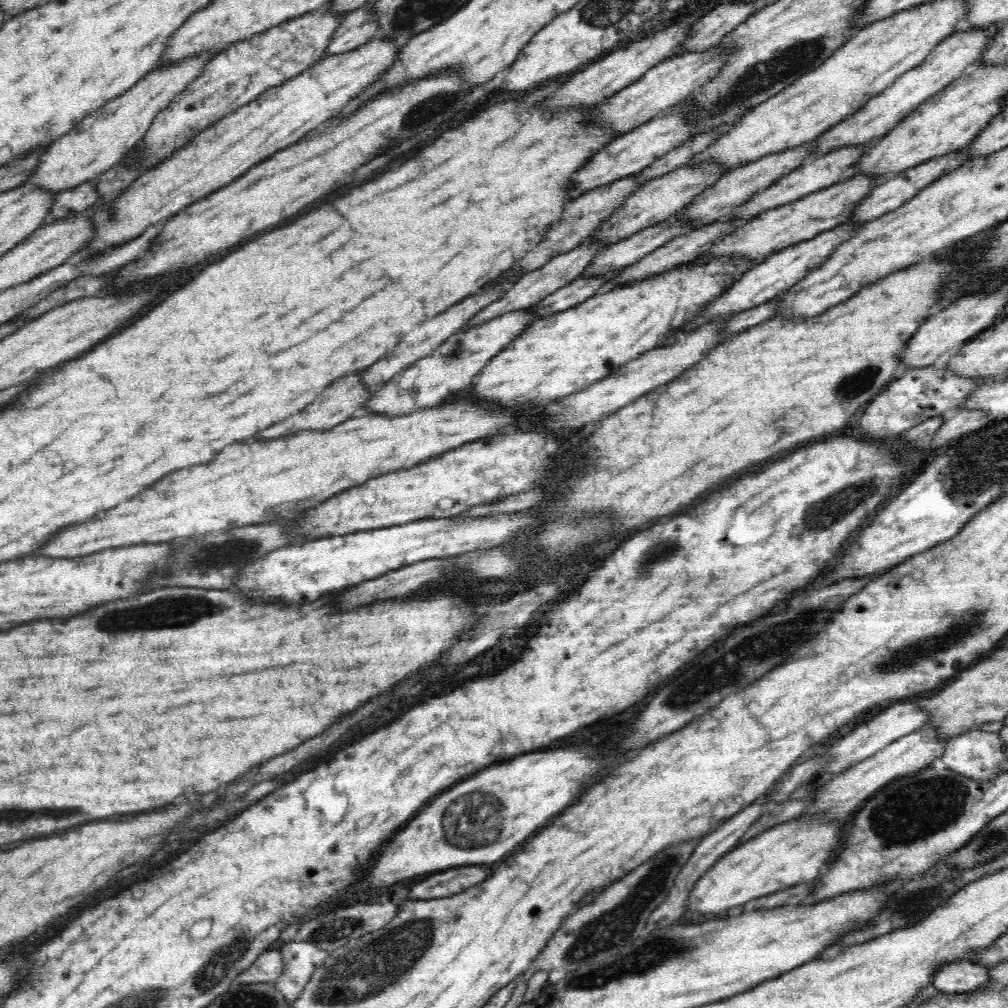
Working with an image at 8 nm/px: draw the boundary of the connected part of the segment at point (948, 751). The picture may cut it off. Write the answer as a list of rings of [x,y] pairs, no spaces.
[[[981,729],[948,740],[941,758],[946,769],[975,780],[992,780],[1002,773],[1000,762],[1006,754],[1000,733]]]

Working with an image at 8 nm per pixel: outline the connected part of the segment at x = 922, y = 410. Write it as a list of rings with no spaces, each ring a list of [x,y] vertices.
[[[934,365],[907,369],[902,377],[889,383],[878,395],[869,401],[868,406],[862,414],[860,426],[866,439],[883,442],[885,438],[902,434],[913,426],[944,414],[950,408],[957,408],[980,386],[991,384],[996,380],[992,377],[978,377],[970,379],[960,377],[948,369],[936,369]]]

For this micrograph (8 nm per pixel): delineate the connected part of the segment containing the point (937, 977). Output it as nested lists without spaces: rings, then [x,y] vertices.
[[[970,961],[940,966],[934,972],[932,984],[938,991],[947,994],[972,994],[990,982],[990,971]]]

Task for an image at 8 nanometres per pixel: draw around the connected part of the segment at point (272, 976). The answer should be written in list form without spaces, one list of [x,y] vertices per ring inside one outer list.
[[[268,950],[260,954],[256,962],[242,975],[236,978],[236,982],[244,985],[254,983],[276,983],[276,980],[285,972],[282,951]]]

